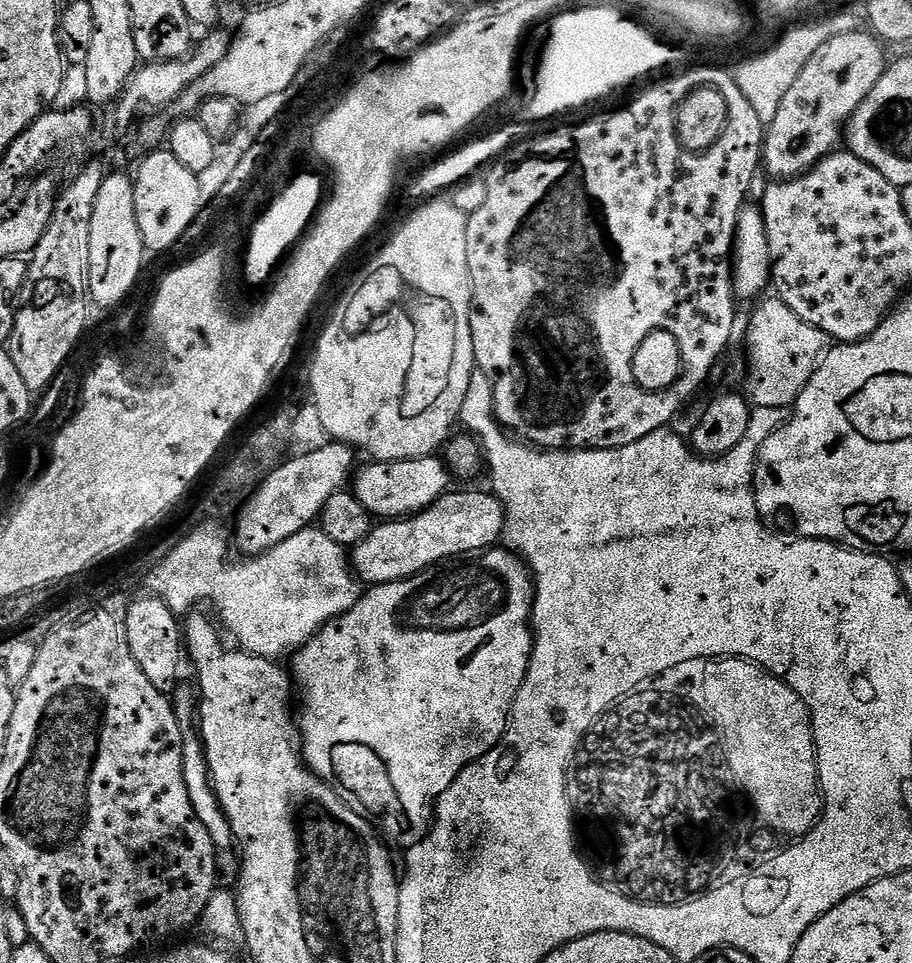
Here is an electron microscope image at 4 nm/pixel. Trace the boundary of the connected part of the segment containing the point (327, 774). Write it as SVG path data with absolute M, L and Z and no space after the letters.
M493 546L483 554L472 554L405 580L369 587L349 612L335 616L329 624L323 624L291 657L290 675L298 689L298 740L305 764L321 780L331 784L344 803L375 825L389 845L401 844L401 849L407 850L422 842L434 819L438 797L466 766L486 755L503 738L516 695L526 678L528 660L532 657L534 633L530 621L533 595L534 577L528 565L515 552L509 552L503 546Z

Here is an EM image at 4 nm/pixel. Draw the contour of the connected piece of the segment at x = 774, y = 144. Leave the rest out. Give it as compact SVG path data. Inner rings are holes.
M871 31L844 32L830 38L814 54L764 130L762 168L776 180L787 180L807 172L822 157L829 156L842 140L842 125L874 90L886 67L885 45Z

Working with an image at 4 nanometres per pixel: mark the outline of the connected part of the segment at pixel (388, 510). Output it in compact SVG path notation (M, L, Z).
M423 456L417 460L368 463L372 464L366 465L364 469L361 467L351 477L350 491L376 518L403 518L414 512L426 510L450 488L450 473L443 459L436 456Z

